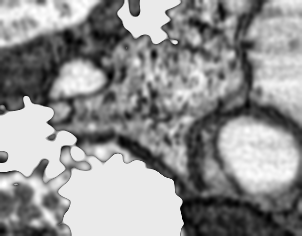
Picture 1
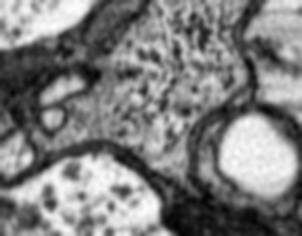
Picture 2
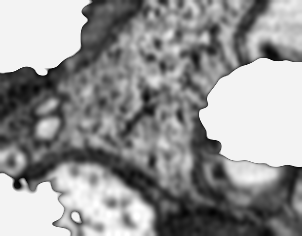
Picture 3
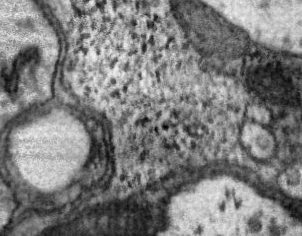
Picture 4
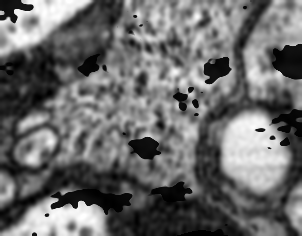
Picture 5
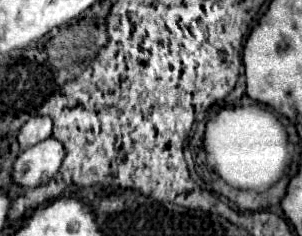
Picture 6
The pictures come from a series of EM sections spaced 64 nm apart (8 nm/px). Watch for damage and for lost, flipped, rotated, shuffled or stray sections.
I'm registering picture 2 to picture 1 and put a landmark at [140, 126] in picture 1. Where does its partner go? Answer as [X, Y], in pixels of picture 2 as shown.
[139, 127]

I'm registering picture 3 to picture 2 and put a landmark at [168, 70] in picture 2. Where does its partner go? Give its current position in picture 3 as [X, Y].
[165, 68]

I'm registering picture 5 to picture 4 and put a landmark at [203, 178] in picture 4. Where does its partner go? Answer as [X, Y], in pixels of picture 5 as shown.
[96, 172]

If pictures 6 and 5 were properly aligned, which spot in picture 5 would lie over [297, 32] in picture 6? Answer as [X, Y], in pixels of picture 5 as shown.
[295, 32]

